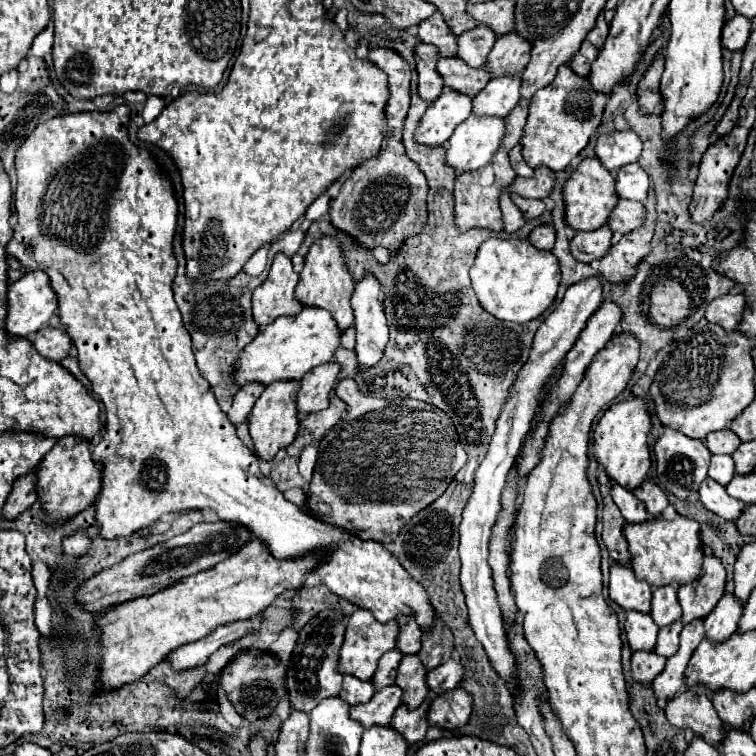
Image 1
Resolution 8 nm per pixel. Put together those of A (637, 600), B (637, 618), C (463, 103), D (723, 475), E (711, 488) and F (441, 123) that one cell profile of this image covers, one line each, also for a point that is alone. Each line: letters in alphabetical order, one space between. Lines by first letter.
A
B
C F
D
E

